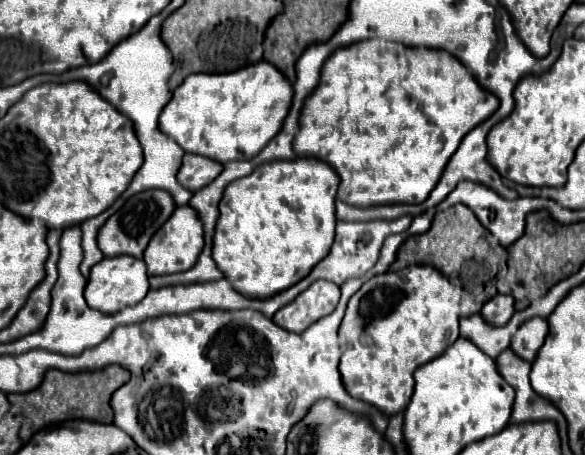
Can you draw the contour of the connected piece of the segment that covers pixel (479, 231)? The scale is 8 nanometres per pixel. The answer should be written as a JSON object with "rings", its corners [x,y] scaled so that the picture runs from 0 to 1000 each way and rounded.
{"rings":[[[773,453],[759,466],[749,466],[742,475],[738,501],[725,514],[701,519],[687,545],[680,549],[677,576],[667,585],[667,593],[687,593],[704,580],[738,580],[756,602],[769,611],[779,629],[790,629],[790,677],[786,690],[807,695],[817,690],[838,655],[851,646],[848,637],[848,607],[855,598],[855,567],[862,558],[862,545],[851,536],[851,527],[821,492],[821,484],[810,475],[810,466],[800,453]]]}

